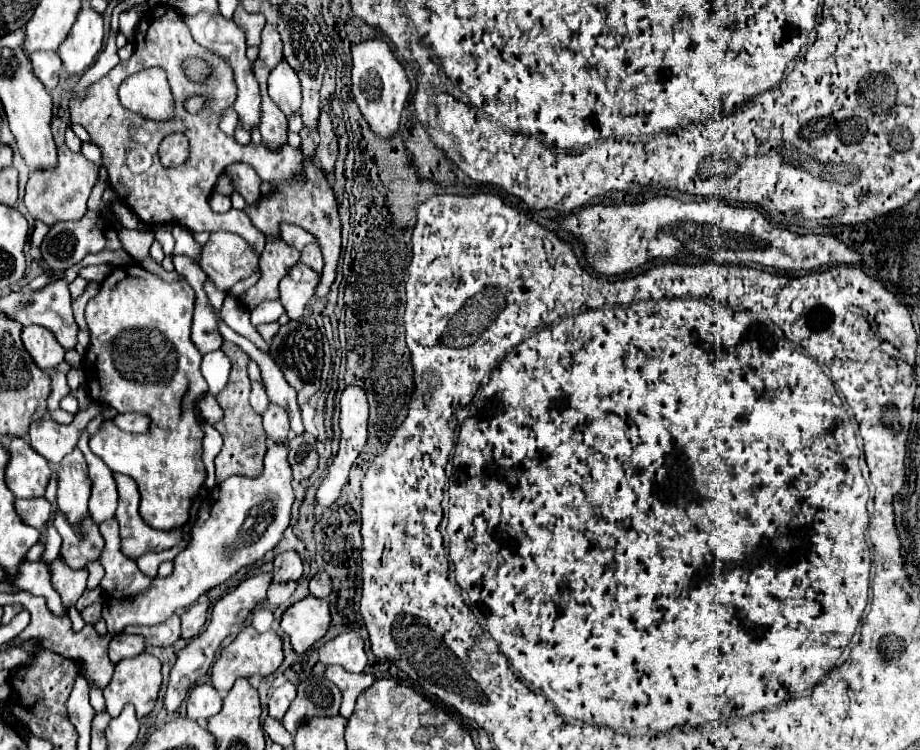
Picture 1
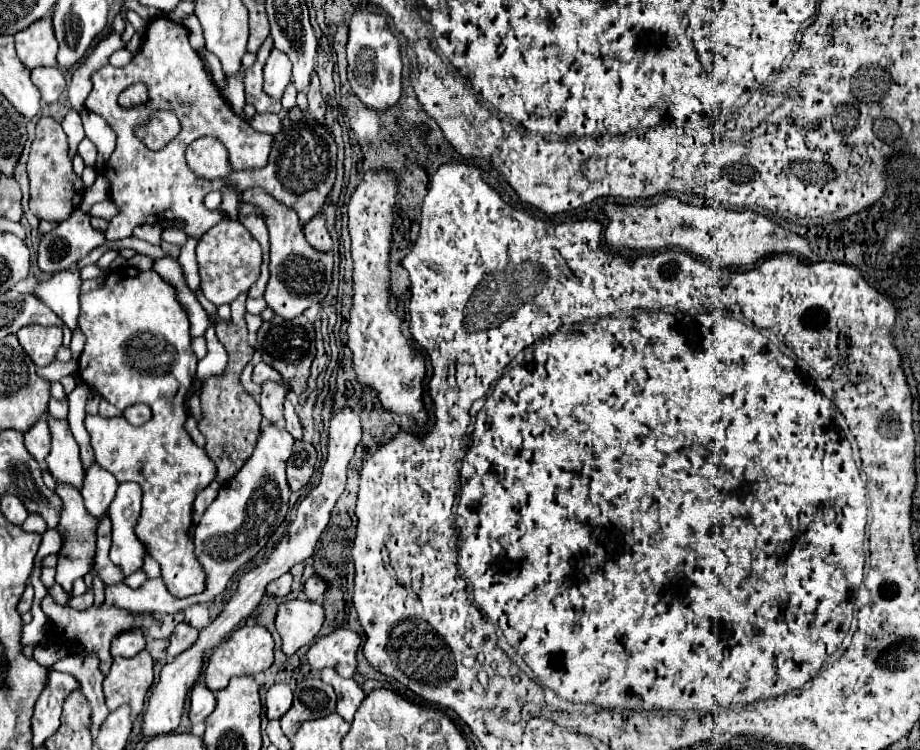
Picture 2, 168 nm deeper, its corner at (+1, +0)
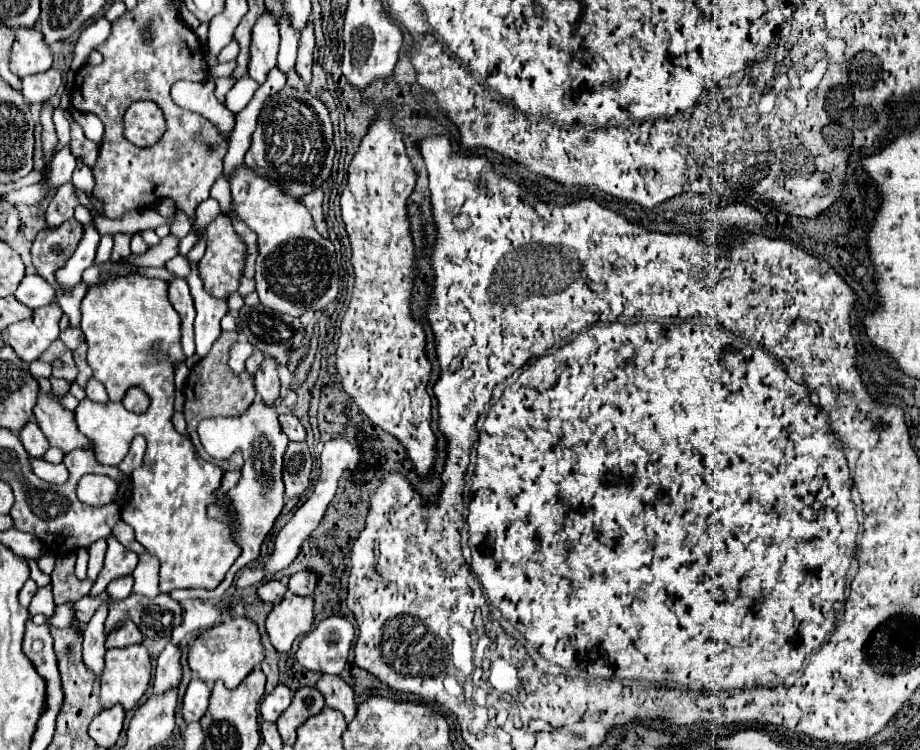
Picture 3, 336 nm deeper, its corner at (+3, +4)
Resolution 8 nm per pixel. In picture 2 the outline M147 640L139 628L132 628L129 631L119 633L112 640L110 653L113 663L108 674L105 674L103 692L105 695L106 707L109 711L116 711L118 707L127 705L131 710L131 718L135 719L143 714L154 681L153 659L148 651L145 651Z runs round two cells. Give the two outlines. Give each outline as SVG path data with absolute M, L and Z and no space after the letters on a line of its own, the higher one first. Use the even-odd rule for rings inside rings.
M132 628L129 631L119 633L112 640L110 653L112 657L134 657L140 651L145 650L147 640L139 628Z
M140 651L134 657L114 657L108 674L105 674L103 692L106 707L116 711L127 705L131 718L143 714L154 681L153 659L148 651Z

